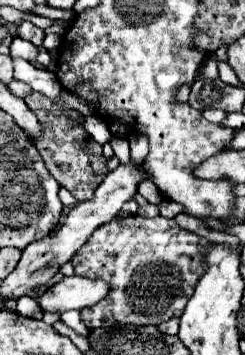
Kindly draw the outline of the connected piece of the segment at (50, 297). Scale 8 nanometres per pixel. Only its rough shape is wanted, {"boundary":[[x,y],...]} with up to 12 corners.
{"boundary":[[70,276],[38,298],[44,312],[94,306],[110,286]]}

